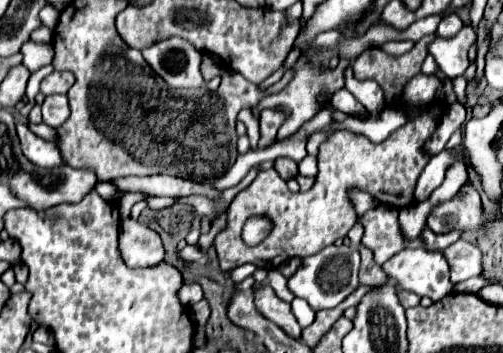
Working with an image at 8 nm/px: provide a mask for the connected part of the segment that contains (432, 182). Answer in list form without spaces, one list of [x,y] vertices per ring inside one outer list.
[[[442,150],[440,154],[432,156],[430,162],[426,164],[426,168],[422,170],[420,178],[418,178],[418,186],[416,186],[416,200],[426,200],[434,188],[438,188],[444,180],[444,174],[448,170],[448,166],[454,162],[454,154]]]

